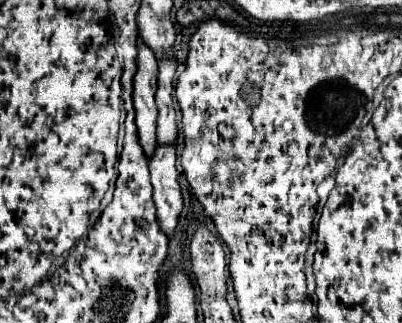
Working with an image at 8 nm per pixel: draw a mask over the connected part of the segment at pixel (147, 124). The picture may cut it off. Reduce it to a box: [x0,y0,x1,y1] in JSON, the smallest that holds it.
[133,39,157,157]

